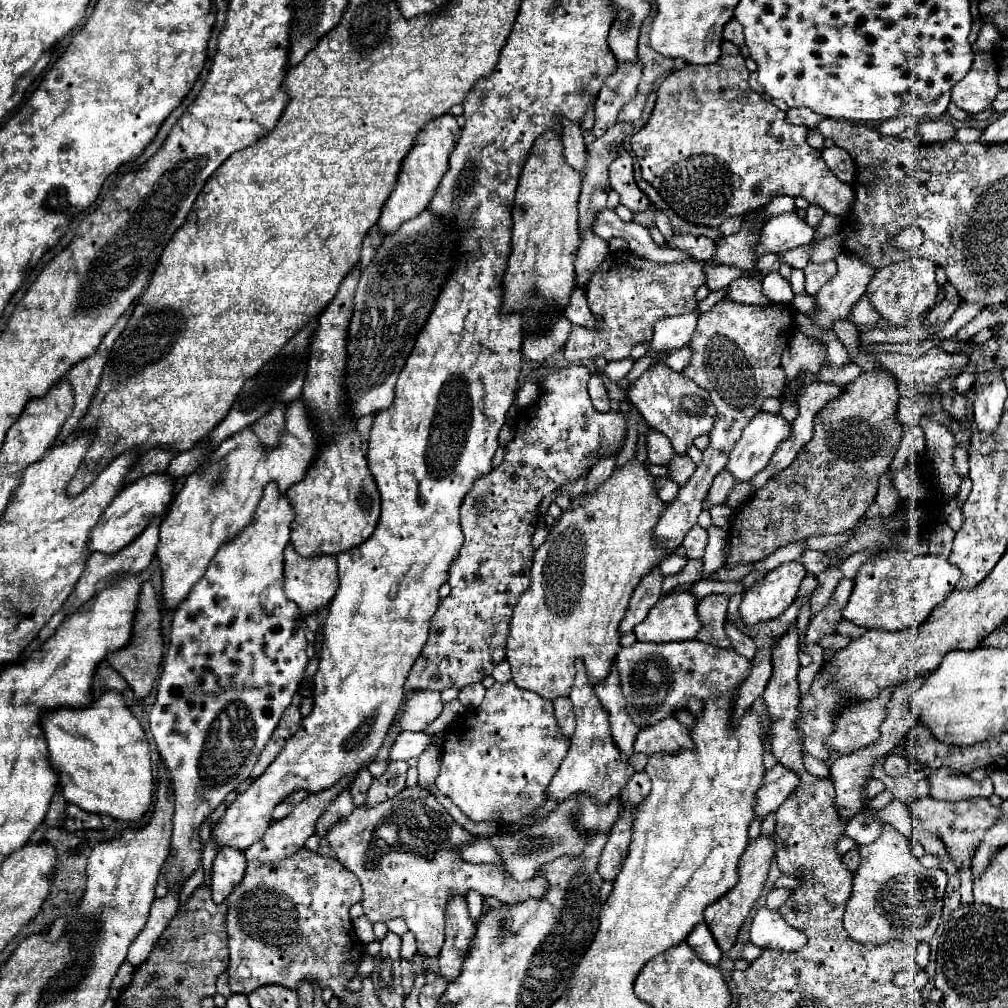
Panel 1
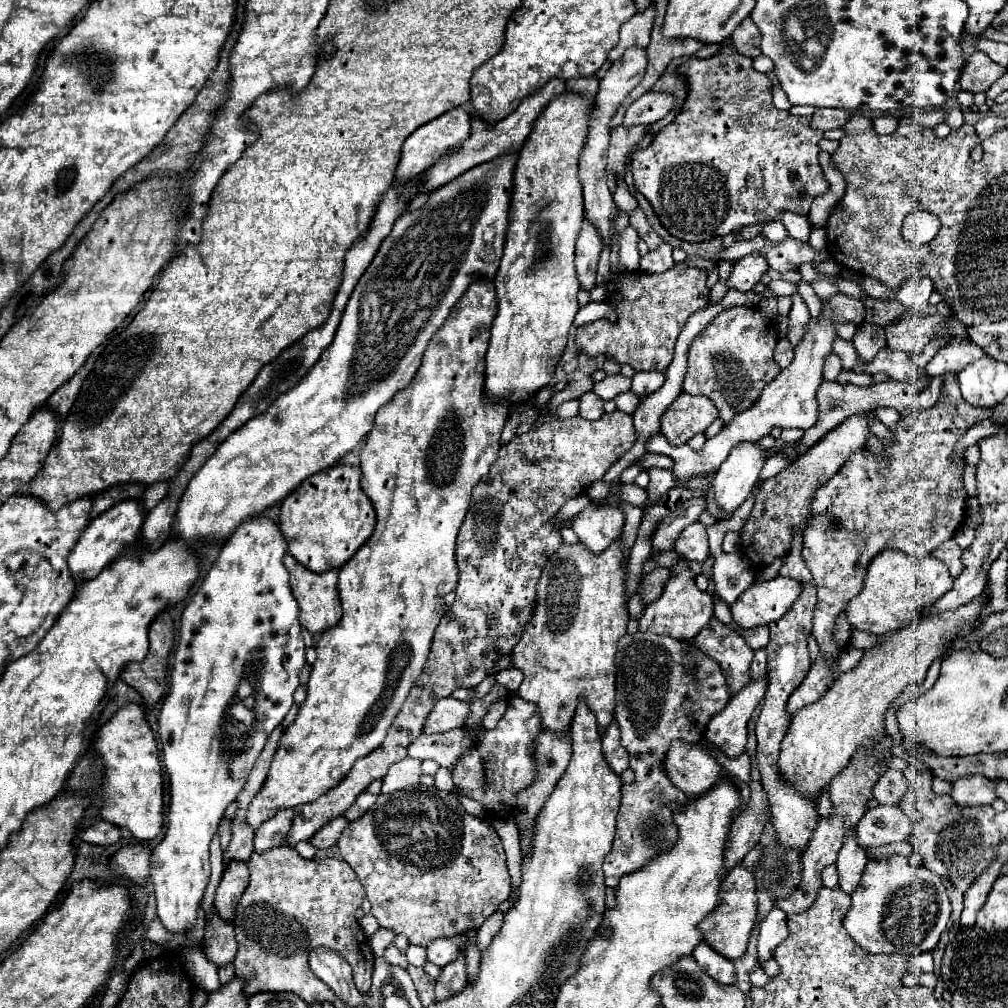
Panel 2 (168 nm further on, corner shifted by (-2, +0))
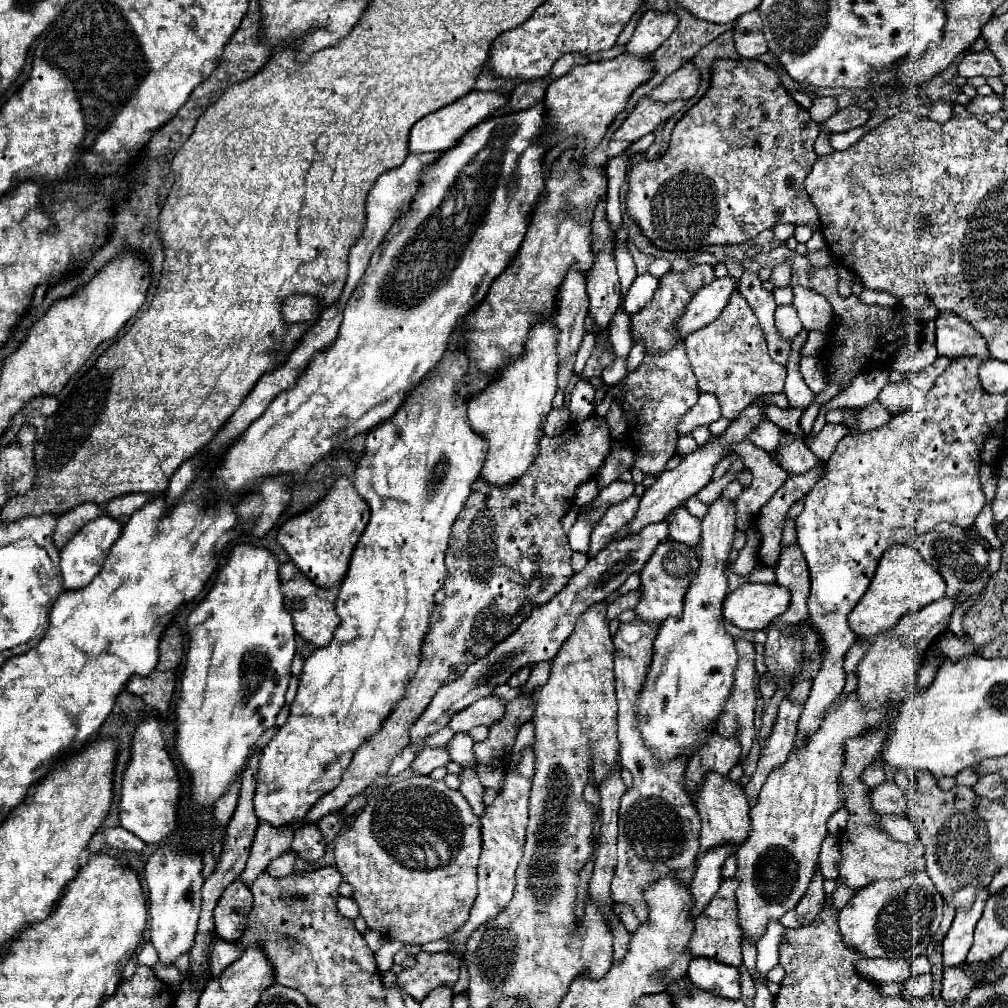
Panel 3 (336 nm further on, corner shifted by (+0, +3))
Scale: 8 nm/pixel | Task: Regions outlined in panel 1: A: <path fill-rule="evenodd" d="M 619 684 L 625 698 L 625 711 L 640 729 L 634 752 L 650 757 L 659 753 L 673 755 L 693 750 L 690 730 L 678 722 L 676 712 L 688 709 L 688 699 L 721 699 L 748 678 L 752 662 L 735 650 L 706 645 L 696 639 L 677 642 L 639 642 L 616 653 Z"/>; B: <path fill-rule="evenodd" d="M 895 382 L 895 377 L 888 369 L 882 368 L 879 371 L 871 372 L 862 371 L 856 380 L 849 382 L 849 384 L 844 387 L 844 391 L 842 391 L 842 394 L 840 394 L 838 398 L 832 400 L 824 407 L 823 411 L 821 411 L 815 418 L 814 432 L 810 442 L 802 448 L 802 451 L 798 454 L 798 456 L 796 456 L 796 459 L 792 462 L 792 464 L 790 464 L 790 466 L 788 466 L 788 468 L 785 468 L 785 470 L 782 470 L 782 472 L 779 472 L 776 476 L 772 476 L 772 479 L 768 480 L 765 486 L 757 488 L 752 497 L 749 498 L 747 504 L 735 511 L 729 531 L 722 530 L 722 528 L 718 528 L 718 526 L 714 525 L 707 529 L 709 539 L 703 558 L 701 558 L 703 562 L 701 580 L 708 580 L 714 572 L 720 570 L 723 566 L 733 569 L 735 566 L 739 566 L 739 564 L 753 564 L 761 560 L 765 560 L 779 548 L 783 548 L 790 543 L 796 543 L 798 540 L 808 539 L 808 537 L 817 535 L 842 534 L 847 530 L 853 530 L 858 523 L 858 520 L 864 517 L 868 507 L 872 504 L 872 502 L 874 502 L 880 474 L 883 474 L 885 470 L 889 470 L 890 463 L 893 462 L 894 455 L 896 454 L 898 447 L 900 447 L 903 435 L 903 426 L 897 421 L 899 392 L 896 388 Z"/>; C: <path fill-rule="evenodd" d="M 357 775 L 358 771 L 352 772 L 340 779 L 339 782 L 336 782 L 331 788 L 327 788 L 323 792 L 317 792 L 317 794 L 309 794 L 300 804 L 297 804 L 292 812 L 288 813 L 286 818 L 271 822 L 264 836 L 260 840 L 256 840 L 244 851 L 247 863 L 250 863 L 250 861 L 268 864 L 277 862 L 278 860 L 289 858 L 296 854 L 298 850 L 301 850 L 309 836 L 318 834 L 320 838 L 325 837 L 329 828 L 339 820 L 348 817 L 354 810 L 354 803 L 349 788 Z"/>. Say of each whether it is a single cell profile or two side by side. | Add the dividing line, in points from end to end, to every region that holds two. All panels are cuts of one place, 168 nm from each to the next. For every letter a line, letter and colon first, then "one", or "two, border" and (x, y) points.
A: two, border (674, 717), (666, 717), (640, 730)
B: two, border (729, 531), (728, 549), (725, 566)
C: two, border (348, 790), (344, 789), (319, 816), (315, 823), (315, 833)

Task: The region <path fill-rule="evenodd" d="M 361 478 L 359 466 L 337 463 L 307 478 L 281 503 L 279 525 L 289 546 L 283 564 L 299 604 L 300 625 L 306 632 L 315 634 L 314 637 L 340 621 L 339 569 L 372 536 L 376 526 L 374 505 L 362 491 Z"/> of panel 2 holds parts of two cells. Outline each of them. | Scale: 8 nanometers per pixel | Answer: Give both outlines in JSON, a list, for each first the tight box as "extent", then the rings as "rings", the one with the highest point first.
[{"extent":[279,466,376,572],"rings":[[[335,466],[314,474],[283,499],[279,525],[288,542],[288,553],[311,572],[340,569],[372,536],[376,512],[362,491],[359,466]]]},{"extent":[283,553,342,637],"rings":[[[290,553],[283,558],[286,571],[289,572],[289,584],[292,594],[299,604],[300,625],[308,632],[315,634],[314,637],[321,635],[326,629],[331,628],[340,621],[342,616],[341,602],[338,592],[339,569],[330,569],[322,573],[311,572],[306,566],[295,560]]]}]

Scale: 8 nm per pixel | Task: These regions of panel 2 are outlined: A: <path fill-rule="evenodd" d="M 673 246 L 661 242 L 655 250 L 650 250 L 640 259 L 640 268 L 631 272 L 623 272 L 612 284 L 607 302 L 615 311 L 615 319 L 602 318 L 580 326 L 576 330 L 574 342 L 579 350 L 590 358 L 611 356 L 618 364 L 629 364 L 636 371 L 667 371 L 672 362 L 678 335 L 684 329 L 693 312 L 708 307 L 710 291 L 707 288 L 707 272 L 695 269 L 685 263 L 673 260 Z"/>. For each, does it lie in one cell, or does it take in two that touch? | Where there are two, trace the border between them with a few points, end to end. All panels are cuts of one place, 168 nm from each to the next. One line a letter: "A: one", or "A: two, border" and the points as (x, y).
A: two, border (677, 263), (658, 273), (639, 270)

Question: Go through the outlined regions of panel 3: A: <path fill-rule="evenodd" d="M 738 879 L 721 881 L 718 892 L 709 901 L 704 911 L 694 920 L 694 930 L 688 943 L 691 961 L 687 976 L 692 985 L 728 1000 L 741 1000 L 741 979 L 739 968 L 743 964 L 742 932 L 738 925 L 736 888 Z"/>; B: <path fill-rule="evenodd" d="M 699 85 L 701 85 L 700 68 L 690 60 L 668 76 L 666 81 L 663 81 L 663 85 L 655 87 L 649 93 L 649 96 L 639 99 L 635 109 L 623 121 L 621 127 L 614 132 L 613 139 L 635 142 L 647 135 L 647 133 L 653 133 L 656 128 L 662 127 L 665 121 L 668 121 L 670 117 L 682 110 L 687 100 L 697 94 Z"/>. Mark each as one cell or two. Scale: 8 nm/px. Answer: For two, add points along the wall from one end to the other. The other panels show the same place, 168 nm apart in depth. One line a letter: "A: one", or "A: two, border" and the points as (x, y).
A: two, border (691, 959), (705, 957), (738, 968)
B: two, border (649, 95), (652, 99), (664, 102), (677, 99), (686, 100)

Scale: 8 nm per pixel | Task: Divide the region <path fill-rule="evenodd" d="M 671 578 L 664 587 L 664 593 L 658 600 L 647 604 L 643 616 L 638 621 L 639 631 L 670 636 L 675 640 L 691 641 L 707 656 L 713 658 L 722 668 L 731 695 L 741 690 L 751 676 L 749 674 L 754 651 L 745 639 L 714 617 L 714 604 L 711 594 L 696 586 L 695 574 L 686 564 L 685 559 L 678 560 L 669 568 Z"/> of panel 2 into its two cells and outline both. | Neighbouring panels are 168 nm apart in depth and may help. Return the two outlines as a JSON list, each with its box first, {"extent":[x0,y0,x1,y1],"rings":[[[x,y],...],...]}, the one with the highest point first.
[{"extent":[638,559,714,642],"rings":[[[679,559],[669,570],[671,578],[664,587],[664,593],[655,602],[647,604],[643,616],[638,621],[639,631],[692,642],[714,617],[713,598],[707,591],[703,592],[697,588],[695,574],[688,567],[685,559]]]},{"extent":[692,618,754,695],"rings":[[[711,618],[709,624],[702,628],[692,643],[722,668],[731,695],[751,680],[749,670],[754,651],[739,632],[735,632],[718,618]]]}]

